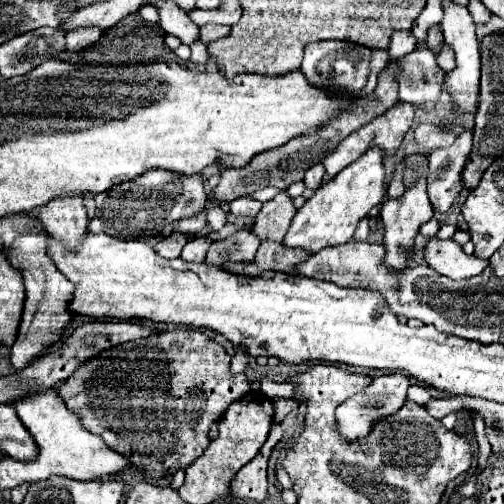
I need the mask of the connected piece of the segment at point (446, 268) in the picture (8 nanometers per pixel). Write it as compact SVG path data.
M430 238L424 250L424 260L430 268L452 280L476 276L488 266L488 260L476 258L474 254L466 254L458 242L438 238Z

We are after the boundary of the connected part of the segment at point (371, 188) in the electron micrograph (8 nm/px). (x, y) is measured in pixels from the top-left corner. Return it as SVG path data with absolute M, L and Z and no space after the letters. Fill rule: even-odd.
M370 148L364 156L348 164L304 202L304 206L292 218L292 224L282 244L286 248L302 248L310 254L320 252L328 246L346 244L352 238L358 222L370 212L370 208L380 204L384 194L384 158L378 148Z

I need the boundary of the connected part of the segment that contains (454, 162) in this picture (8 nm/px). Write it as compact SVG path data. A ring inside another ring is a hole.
M462 132L452 148L434 150L428 162L428 196L438 212L448 212L462 190L462 168L472 148L472 132Z

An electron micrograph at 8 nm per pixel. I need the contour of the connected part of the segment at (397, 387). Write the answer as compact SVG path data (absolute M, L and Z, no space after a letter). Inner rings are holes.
M390 372L390 374L384 374L380 378L374 378L366 390L354 394L352 398L344 400L336 408L338 434L342 434L342 438L346 442L362 442L368 436L368 432L372 432L372 428L378 420L392 416L394 412L398 412L398 408L402 408L402 404L406 402L408 386L410 386L410 380L400 372Z

